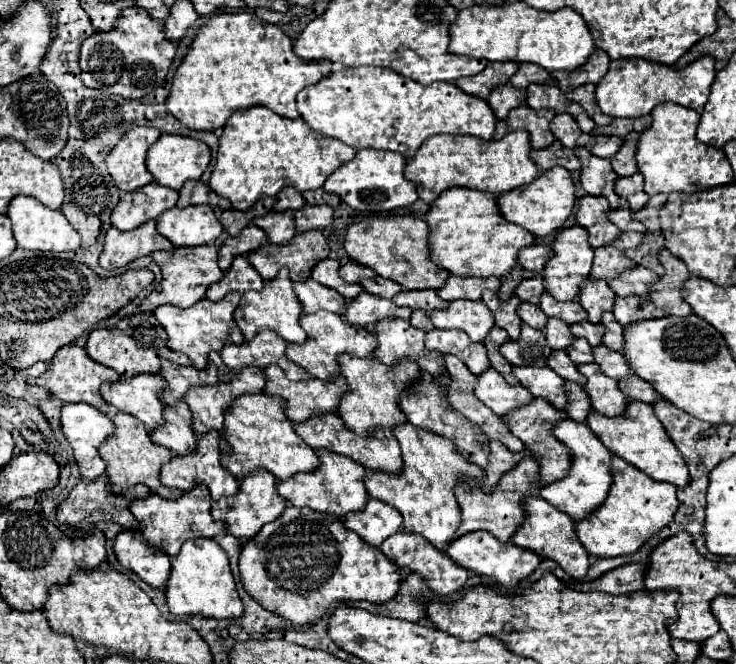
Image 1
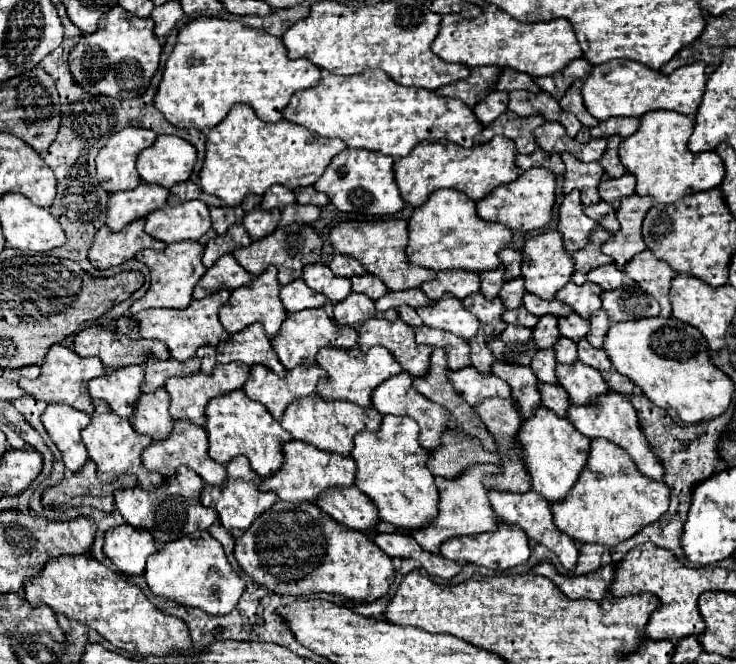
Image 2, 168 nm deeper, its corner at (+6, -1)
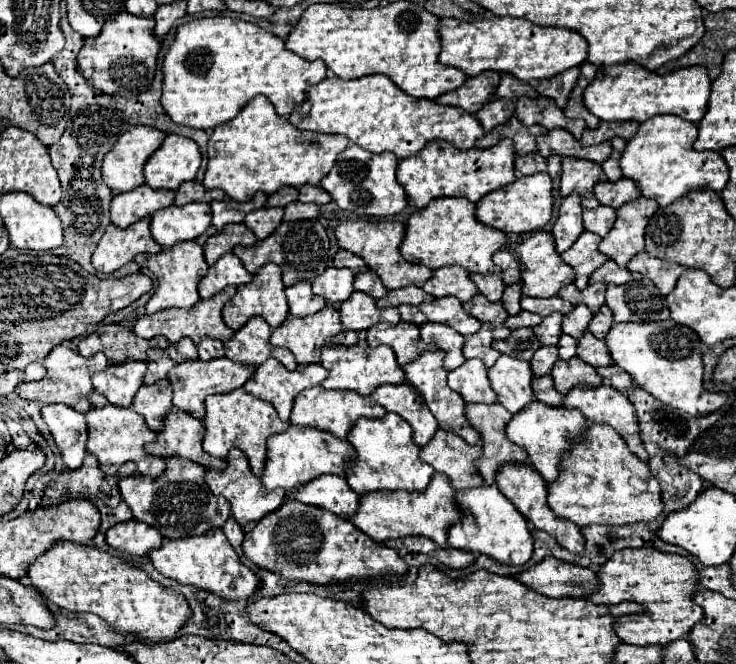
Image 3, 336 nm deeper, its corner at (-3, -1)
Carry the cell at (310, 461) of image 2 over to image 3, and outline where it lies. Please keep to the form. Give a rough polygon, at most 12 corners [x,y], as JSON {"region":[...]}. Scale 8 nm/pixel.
{"region":[[289,426],[267,440],[265,488],[343,476],[355,452],[325,430]]}

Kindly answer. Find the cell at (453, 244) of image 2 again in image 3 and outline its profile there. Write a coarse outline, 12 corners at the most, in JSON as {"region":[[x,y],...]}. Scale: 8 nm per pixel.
{"region":[[463,198],[415,210],[399,252],[491,274],[505,234]]}

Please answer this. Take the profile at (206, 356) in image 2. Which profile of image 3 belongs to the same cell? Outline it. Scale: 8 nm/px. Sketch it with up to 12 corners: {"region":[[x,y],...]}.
{"region":[[203,338],[197,344],[201,360],[223,358],[223,342]]}

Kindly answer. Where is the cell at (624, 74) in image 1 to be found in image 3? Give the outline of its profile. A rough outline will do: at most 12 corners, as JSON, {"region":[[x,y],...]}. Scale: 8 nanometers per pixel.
{"region":[[637,64],[597,70],[583,104],[605,122],[675,114],[697,124],[703,66],[659,76]]}

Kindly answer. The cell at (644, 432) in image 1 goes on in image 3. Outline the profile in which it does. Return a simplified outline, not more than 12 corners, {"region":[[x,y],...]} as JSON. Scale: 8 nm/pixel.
{"region":[[575,386],[567,408],[609,424],[627,448],[649,460],[639,440],[635,408],[613,386]]}

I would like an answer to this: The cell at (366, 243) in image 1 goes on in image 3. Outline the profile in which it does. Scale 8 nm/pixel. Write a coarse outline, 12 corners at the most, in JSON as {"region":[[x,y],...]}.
{"region":[[345,220],[339,248],[365,260],[387,290],[421,286],[433,270],[401,258],[401,222]]}

